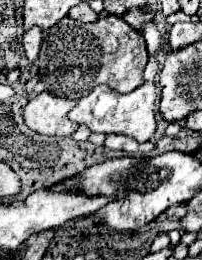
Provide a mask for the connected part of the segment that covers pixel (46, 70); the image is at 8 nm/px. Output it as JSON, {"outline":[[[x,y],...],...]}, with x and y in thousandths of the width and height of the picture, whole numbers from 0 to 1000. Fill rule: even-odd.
{"outline":[[[525,62],[455,92],[317,69],[287,100],[218,123],[188,269],[228,346],[297,377],[396,385],[465,331],[525,323],[574,354],[653,354],[713,323],[713,262],[733,238],[713,138],[584,62]]]}

